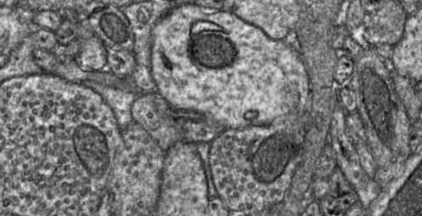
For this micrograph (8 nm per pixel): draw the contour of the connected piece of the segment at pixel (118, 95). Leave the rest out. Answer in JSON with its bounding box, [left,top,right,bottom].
[81,78,142,131]

